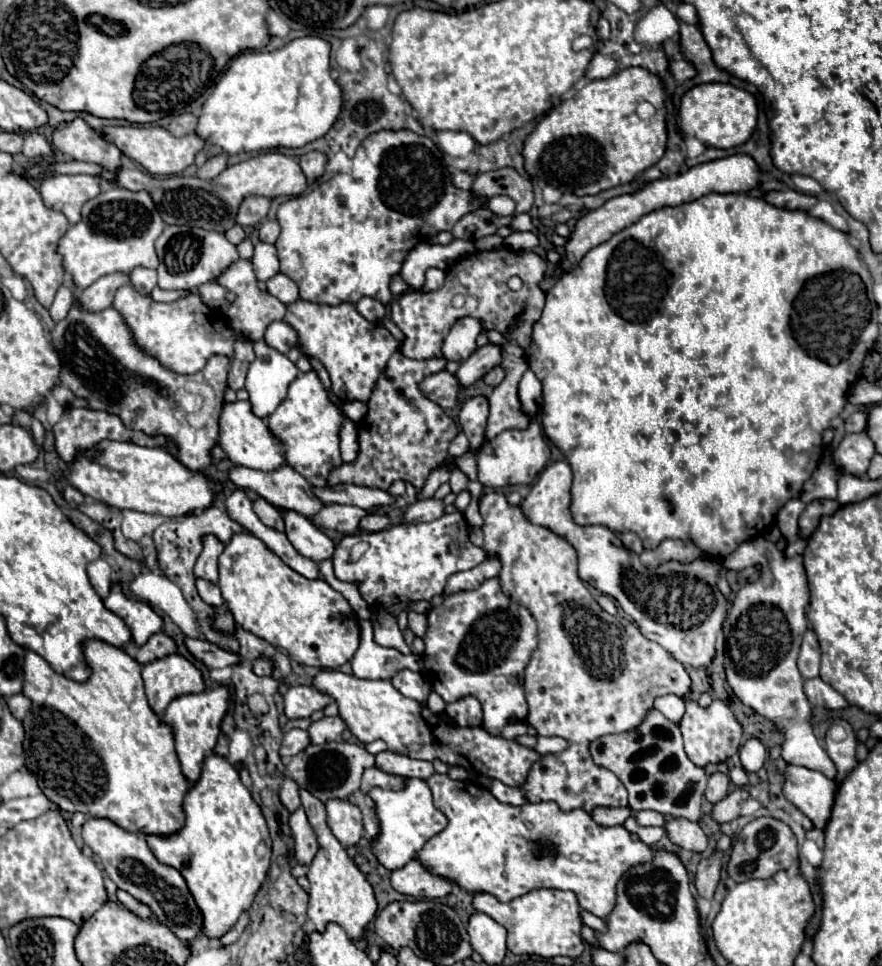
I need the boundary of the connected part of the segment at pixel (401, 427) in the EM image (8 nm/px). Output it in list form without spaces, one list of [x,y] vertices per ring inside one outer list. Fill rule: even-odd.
[[[401,351],[387,363],[387,371],[379,377],[371,401],[367,403],[369,413],[359,421],[359,457],[355,463],[343,463],[329,475],[329,485],[349,483],[363,487],[389,489],[397,479],[413,483],[417,489],[423,487],[431,469],[441,465],[449,455],[447,447],[459,433],[459,427],[451,417],[443,413],[437,403],[431,403],[419,391],[419,379],[425,375],[445,369],[445,359],[409,359]]]

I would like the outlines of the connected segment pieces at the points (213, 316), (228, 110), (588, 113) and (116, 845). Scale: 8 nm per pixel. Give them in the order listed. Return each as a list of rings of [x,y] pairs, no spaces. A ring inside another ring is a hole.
[[[123,285],[115,293],[113,309],[121,313],[135,345],[143,353],[157,359],[163,367],[183,375],[201,371],[207,359],[215,353],[231,357],[233,343],[239,337],[239,333],[229,327],[227,317],[219,311],[209,309],[195,293],[173,303],[157,303],[147,295],[139,295],[131,285]]]
[[[303,37],[293,39],[277,51],[249,51],[233,57],[213,93],[203,103],[199,115],[195,133],[205,141],[203,153],[207,157],[213,157],[221,153],[235,155],[277,147],[295,149],[323,137],[335,123],[343,103],[341,87],[331,79],[329,73],[329,51],[331,45],[327,41],[319,37]]]
[[[627,67],[607,79],[589,81],[583,89],[575,91],[573,97],[561,101],[561,105],[555,107],[549,115],[545,115],[527,135],[521,151],[527,175],[533,181],[537,177],[547,185],[557,187],[561,193],[573,193],[577,197],[597,195],[599,191],[629,183],[645,169],[653,167],[665,153],[667,131],[663,103],[665,103],[663,85],[659,83],[659,79],[655,79],[655,75],[647,75],[647,71],[643,71],[641,67]],[[641,101],[649,101],[655,107],[657,115],[653,115],[647,121],[639,119],[635,109]]]
[[[87,819],[83,825],[83,841],[99,857],[111,881],[137,901],[149,905],[159,921],[163,921],[181,941],[193,941],[195,935],[203,931],[203,913],[189,893],[185,879],[177,869],[155,859],[143,835],[129,833],[109,819]]]

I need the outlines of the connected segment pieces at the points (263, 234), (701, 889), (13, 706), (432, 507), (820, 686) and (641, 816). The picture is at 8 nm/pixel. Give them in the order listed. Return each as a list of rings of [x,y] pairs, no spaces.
[[[263,221],[261,229],[259,229],[259,239],[265,243],[275,243],[279,237],[279,231],[281,231],[281,227],[277,221]]]
[[[713,853],[711,857],[703,859],[697,865],[697,875],[695,875],[697,893],[703,899],[711,901],[713,899],[713,893],[715,893],[715,887],[719,883],[719,877],[721,877],[721,857],[717,853]]]
[[[17,693],[17,695],[11,695],[11,697],[7,699],[7,705],[9,705],[13,717],[23,719],[23,715],[25,715],[25,713],[29,711],[29,707],[31,707],[31,701],[29,701],[25,695]]]
[[[425,499],[425,501],[415,501],[413,505],[407,507],[405,511],[405,521],[407,523],[421,523],[421,521],[433,521],[445,513],[443,501],[437,499]]]
[[[821,677],[807,679],[803,683],[803,689],[805,689],[809,703],[815,705],[815,707],[825,707],[825,709],[831,709],[831,711],[839,711],[839,709],[847,707],[845,697],[841,693],[837,693],[831,685],[827,685]]]
[[[637,811],[635,821],[639,825],[663,825],[663,815],[655,811]]]

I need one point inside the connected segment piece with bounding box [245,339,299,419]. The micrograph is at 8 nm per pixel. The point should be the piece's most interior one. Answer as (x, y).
(271, 373)

